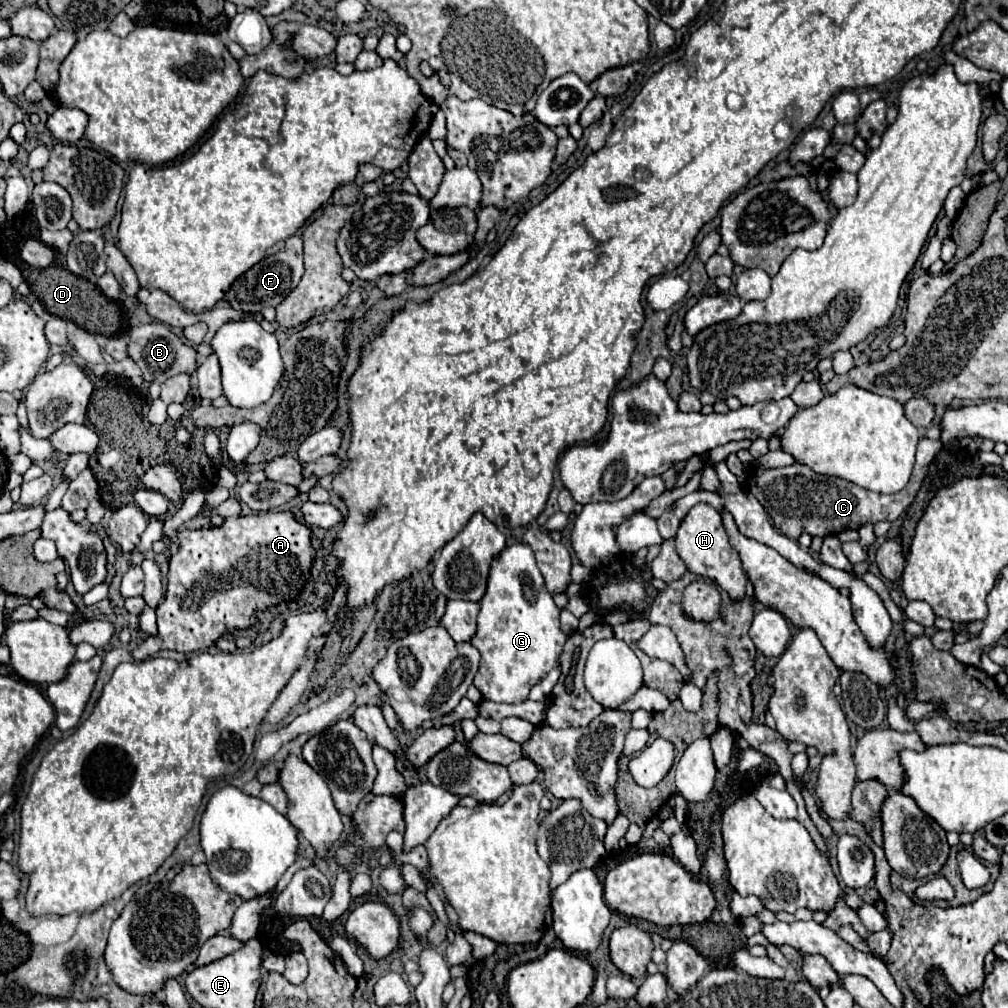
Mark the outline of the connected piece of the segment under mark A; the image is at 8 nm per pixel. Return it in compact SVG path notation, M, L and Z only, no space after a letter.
M251 513L245 517L229 517L221 527L203 527L203 529L185 529L179 531L179 547L169 559L167 575L167 593L163 605L157 607L157 635L149 635L143 645L133 649L137 661L153 657L161 649L173 649L179 653L205 651L215 639L233 629L245 629L253 623L253 613L269 605L295 599L301 591L311 559L311 529L299 523L293 513Z

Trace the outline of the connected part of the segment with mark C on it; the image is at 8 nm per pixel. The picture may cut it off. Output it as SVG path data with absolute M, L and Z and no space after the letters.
M923 437L919 441L917 451L917 463L911 475L911 481L907 487L893 495L875 493L869 489L863 489L851 481L831 477L831 475L819 475L811 467L803 463L793 463L793 467L781 467L781 469L757 469L751 477L749 489L751 493L761 501L761 505L771 515L775 527L781 529L783 535L797 539L801 533L809 535L837 535L845 529L859 529L863 523L877 523L877 521L895 521L915 499L917 491L921 489L921 483L927 475L927 467L935 459L935 455L943 449L941 441L931 441Z

